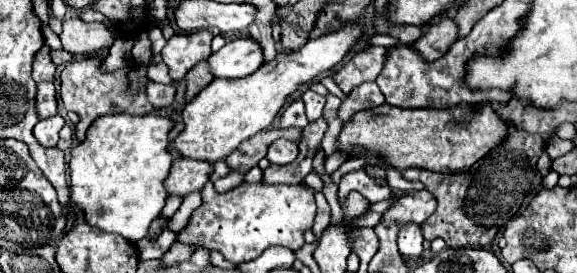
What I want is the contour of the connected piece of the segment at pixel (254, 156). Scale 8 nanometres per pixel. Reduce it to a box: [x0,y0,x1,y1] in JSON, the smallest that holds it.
[227,127,301,171]

